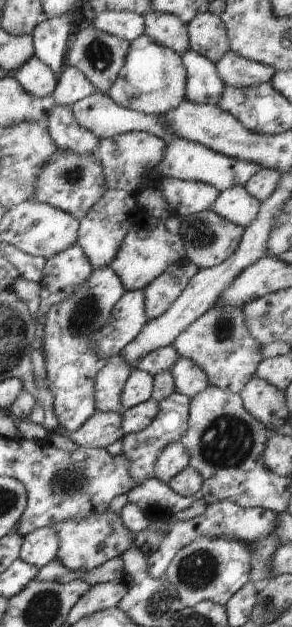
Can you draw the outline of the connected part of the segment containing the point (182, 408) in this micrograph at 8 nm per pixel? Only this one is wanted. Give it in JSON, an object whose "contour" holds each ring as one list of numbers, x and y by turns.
{"contour":[[175,391,166,399,158,402,158,413,152,423,148,424,148,427,145,427,141,432,123,434,123,448,120,455,130,463,128,469,134,487,139,486,144,480,155,477,155,463,160,452,171,443,180,442,181,437,187,432,190,402,191,399,188,396]]}

